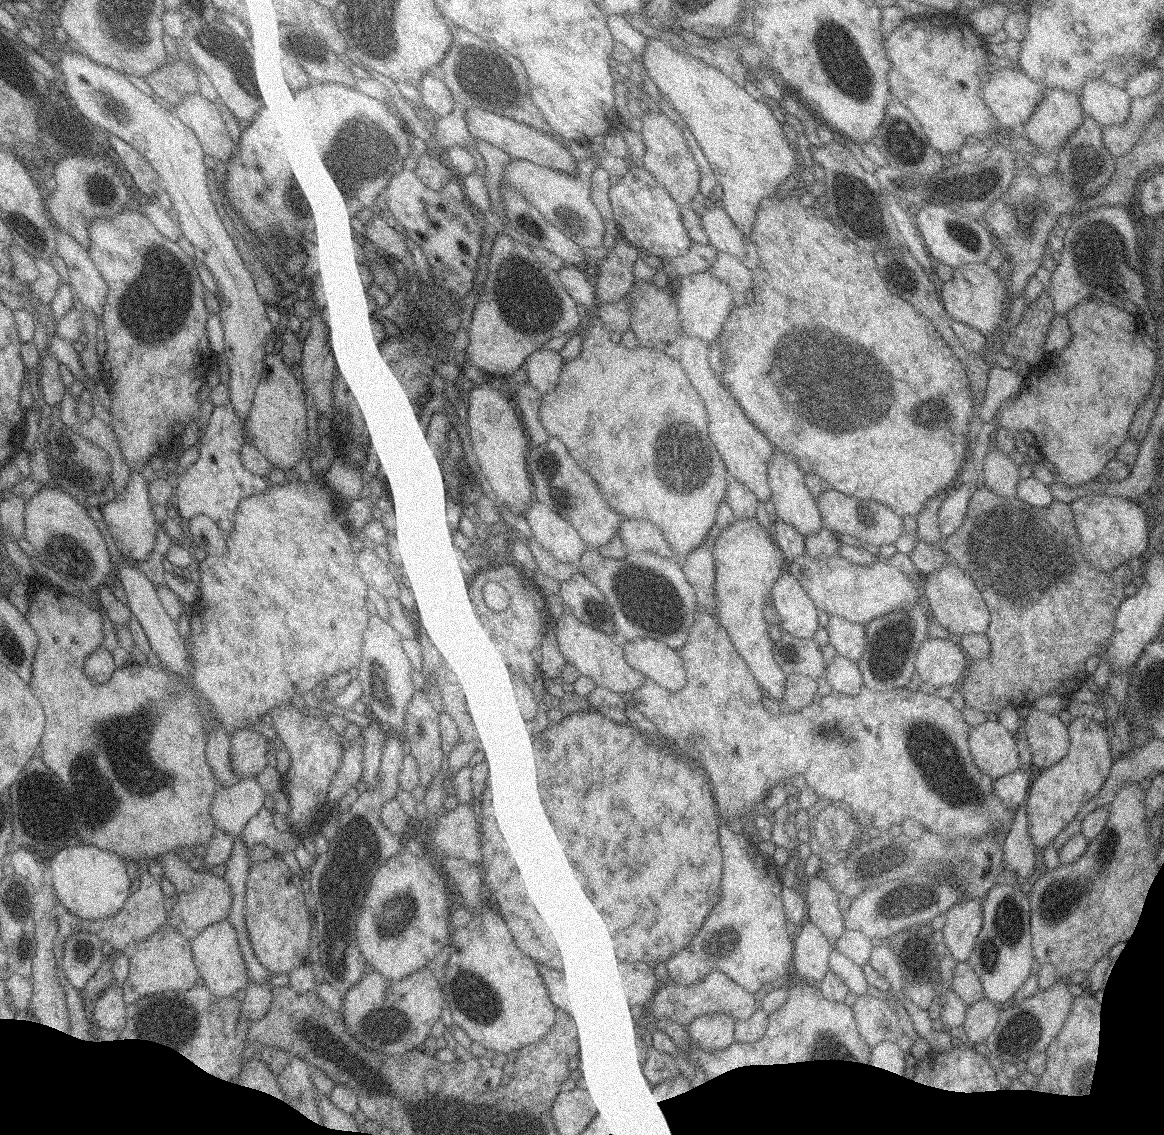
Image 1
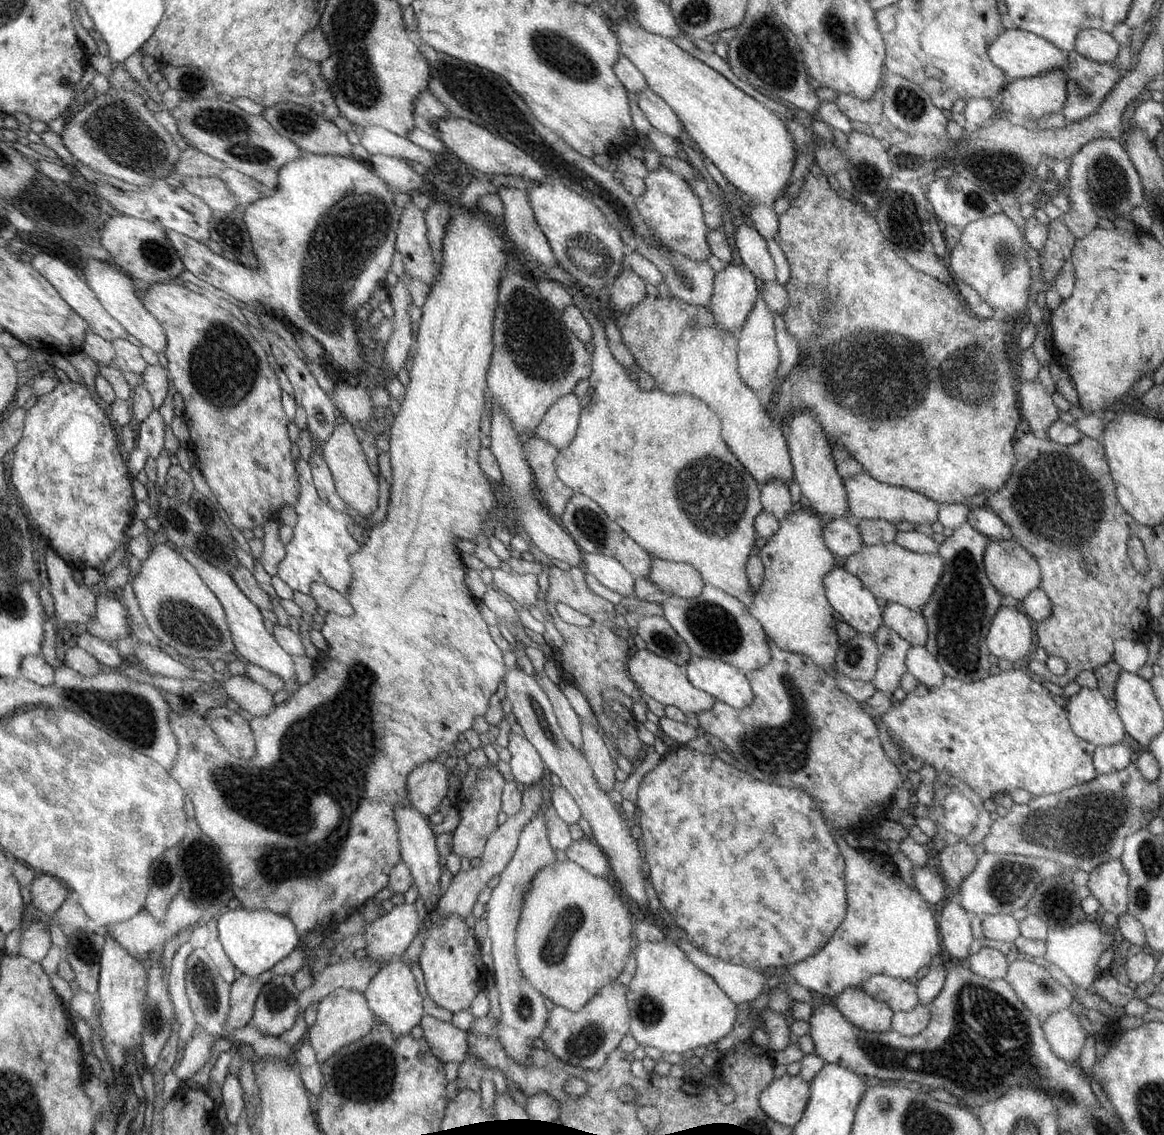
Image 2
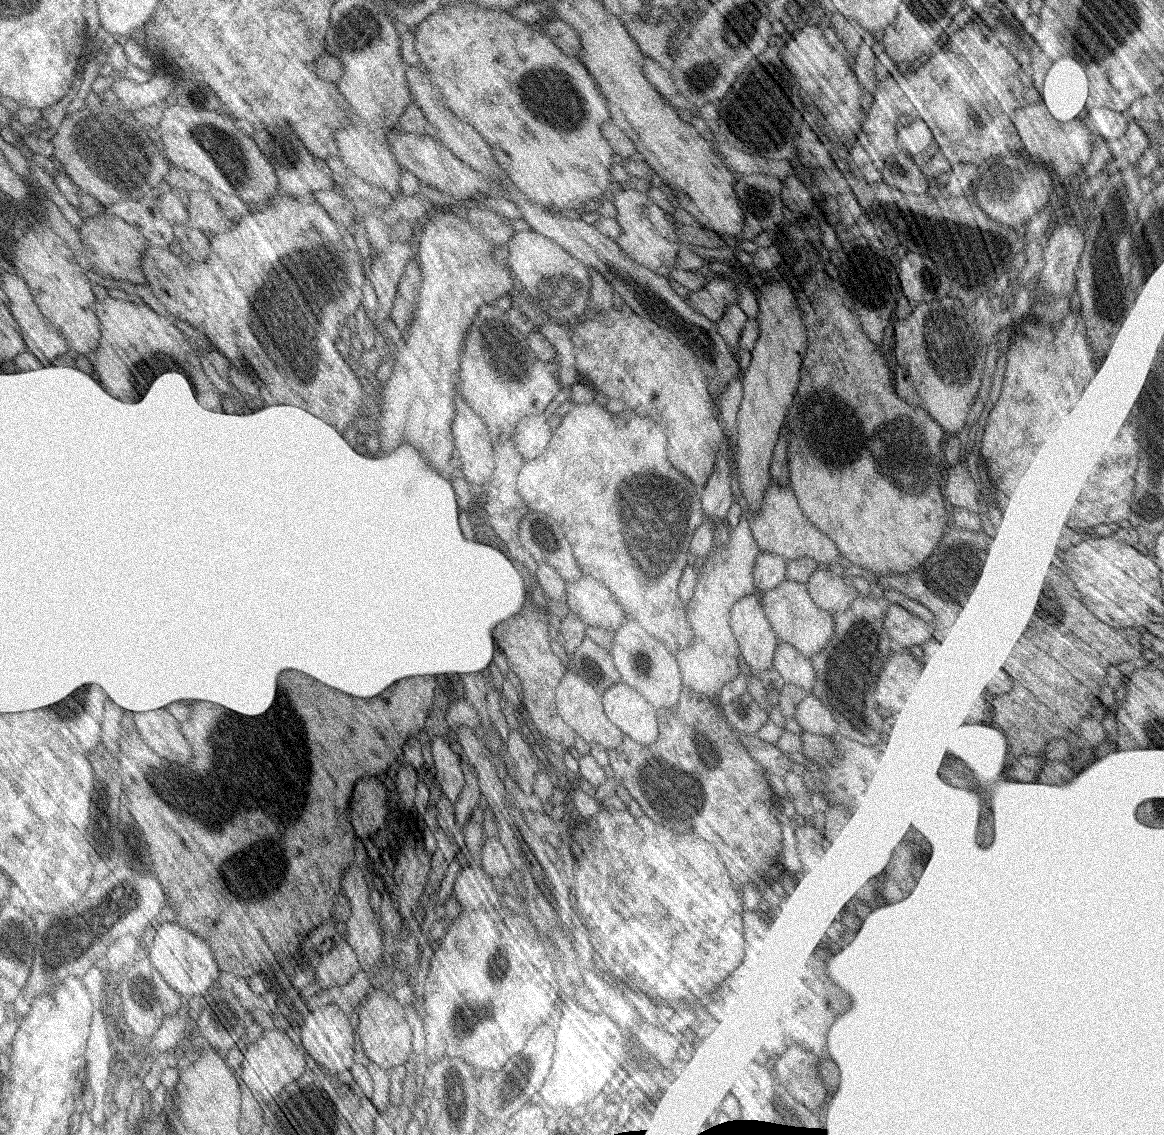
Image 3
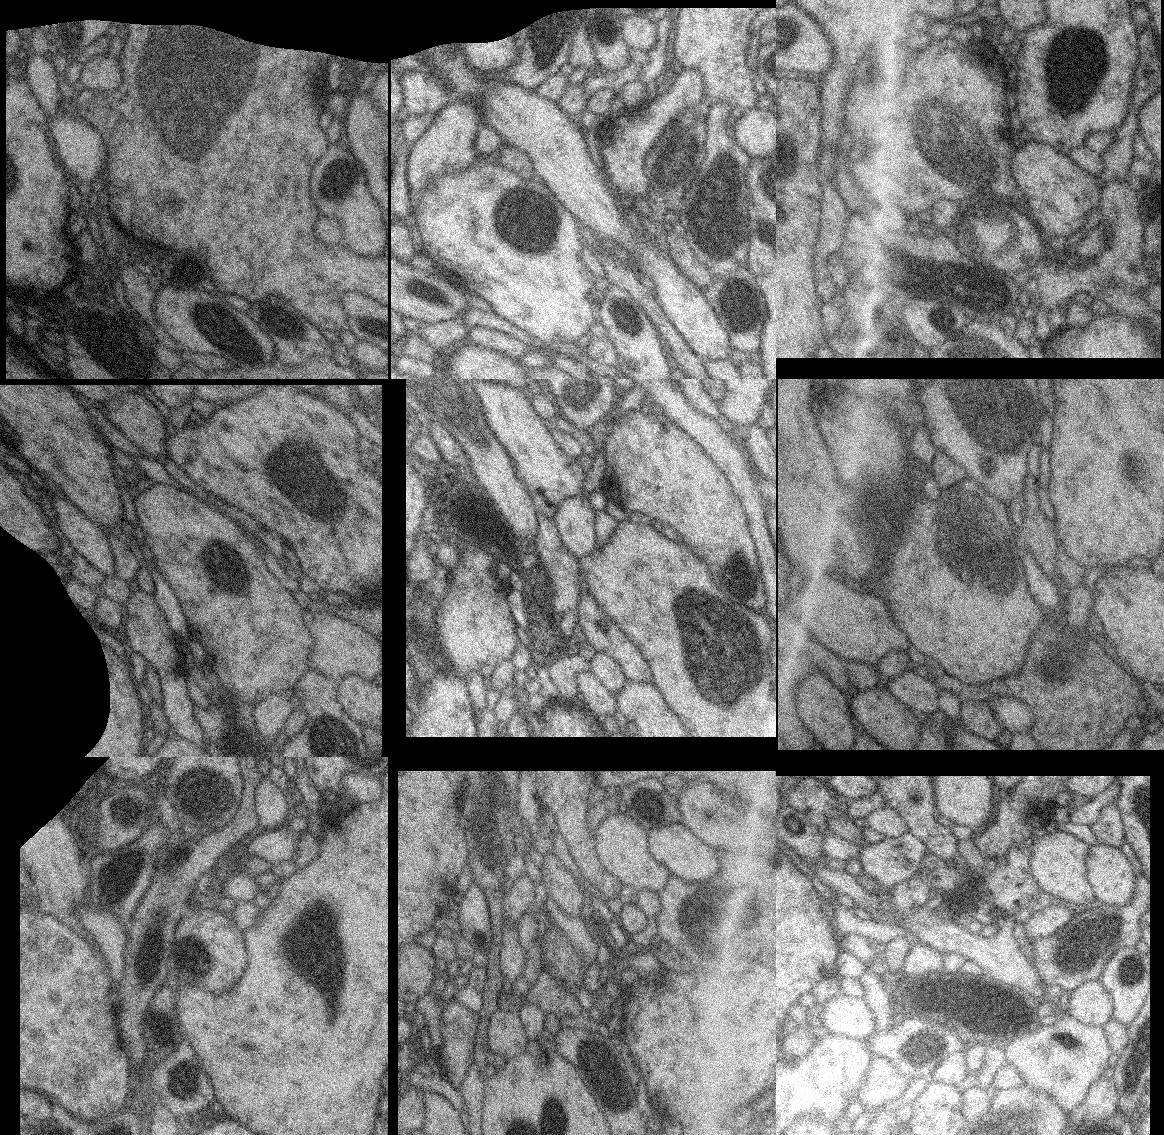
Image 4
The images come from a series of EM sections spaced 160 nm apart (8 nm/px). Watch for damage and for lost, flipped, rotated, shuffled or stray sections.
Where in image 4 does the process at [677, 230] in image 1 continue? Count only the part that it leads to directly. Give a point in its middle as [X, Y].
[641, 358]

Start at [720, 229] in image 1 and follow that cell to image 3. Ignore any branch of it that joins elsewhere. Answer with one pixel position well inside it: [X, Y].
[731, 325]

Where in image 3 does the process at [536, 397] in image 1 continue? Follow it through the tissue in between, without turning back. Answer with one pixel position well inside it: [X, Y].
[503, 506]

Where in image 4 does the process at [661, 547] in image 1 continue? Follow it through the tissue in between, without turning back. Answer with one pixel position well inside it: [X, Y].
[656, 724]

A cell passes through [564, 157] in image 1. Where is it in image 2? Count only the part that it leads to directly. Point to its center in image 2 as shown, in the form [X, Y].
[486, 153]

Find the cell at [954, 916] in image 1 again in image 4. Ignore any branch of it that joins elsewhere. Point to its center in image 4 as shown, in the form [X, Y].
[1091, 1004]

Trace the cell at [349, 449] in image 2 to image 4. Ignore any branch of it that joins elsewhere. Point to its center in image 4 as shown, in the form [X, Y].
[340, 648]

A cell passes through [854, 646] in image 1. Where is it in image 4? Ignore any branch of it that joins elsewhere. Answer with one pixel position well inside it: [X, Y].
[849, 780]

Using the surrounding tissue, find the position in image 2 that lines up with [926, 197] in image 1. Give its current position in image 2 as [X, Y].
[934, 165]

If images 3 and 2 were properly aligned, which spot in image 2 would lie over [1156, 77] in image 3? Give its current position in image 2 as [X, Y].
[1141, 0]

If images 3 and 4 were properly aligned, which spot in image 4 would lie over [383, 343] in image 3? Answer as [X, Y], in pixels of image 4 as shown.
[425, 435]

